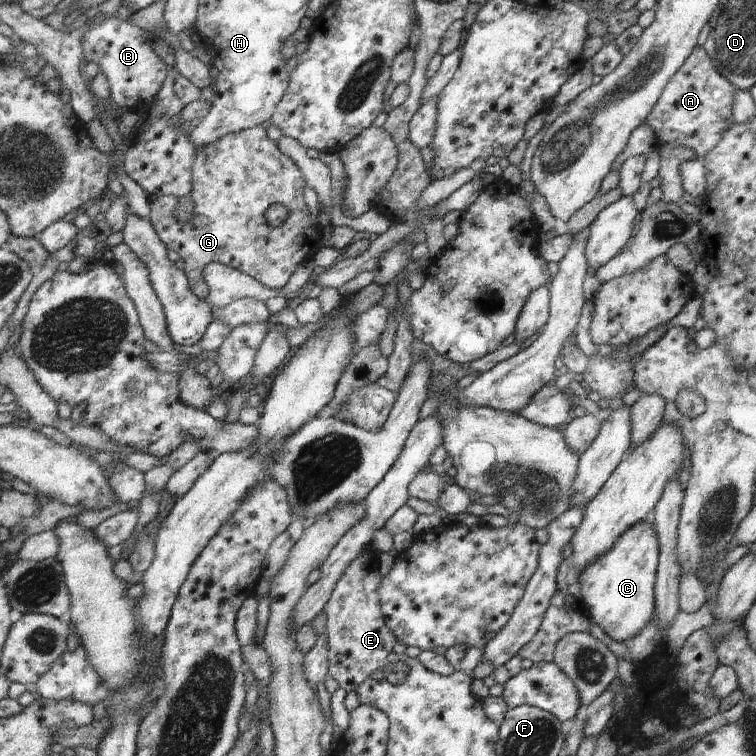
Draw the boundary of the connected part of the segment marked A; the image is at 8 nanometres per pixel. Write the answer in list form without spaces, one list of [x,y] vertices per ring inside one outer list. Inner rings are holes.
[[[697,46],[684,60],[680,70],[668,80],[657,104],[646,120],[656,138],[657,148],[688,148],[693,156],[679,166],[683,190],[692,197],[702,196],[707,189],[704,156],[717,144],[733,124],[731,103],[737,89],[713,68],[705,49]]]

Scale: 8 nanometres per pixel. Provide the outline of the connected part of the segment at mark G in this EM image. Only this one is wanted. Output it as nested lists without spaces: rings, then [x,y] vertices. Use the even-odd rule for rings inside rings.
[[[263,126],[253,127],[235,134],[228,134],[213,144],[200,146],[192,172],[193,215],[186,223],[179,222],[172,212],[179,204],[179,197],[165,195],[152,199],[150,221],[161,237],[163,244],[175,251],[184,260],[184,271],[189,277],[193,292],[207,300],[210,286],[204,277],[204,270],[211,263],[221,263],[241,270],[272,289],[280,289],[289,284],[289,278],[299,263],[313,259],[325,246],[322,223],[313,224],[311,214],[303,196],[308,180],[300,165],[296,163],[278,144],[267,136]],[[272,204],[284,204],[286,221],[279,226],[270,225],[266,212]]]

